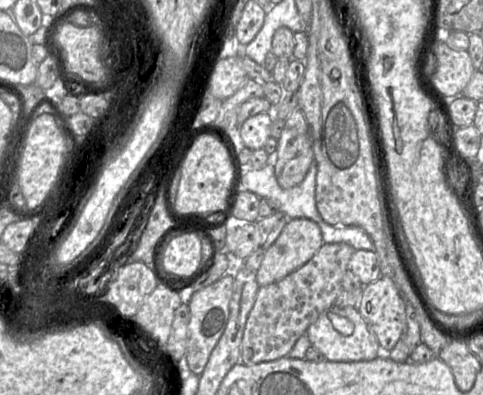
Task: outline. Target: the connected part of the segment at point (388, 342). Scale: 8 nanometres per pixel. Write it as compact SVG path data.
M381 276L365 285L357 306L383 353L389 353L402 338L406 324L406 302L391 278Z

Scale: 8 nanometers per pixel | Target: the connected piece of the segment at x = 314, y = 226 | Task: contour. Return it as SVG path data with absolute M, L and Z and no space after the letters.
M311 219L289 220L276 241L265 251L263 261L256 273L259 287L278 282L306 264L324 244L319 225Z

